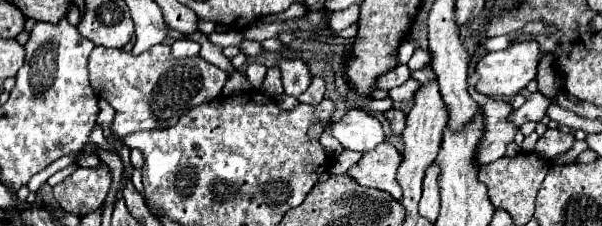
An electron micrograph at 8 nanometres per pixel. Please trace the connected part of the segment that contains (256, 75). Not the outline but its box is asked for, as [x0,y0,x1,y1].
[245,63,267,89]

